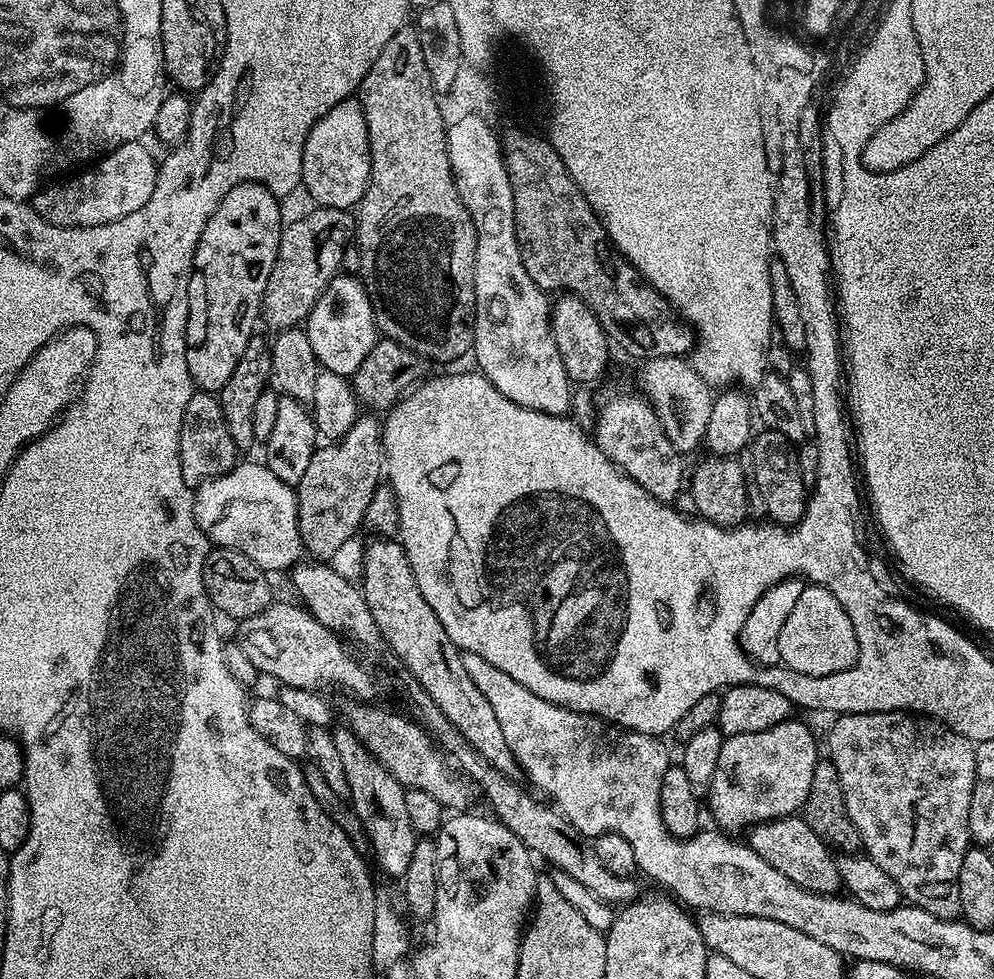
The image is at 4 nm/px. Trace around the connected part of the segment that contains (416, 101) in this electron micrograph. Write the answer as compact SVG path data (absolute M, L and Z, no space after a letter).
M400 26L393 31L390 42L386 42L386 47L383 48L382 54L378 54L378 58L374 58L374 62L370 66L370 70L366 74L366 78L361 82L358 89L358 99L362 110L366 114L366 130L368 131L368 137L370 138L370 154L372 155L372 173L370 174L370 182L366 186L366 194L361 198L358 205L358 219L354 224L354 236L358 241L358 247L360 249L360 257L362 258L362 266L360 267L359 275L362 277L362 283L365 290L368 292L368 297L372 303L372 312L376 316L376 326L377 329L387 339L403 344L405 348L415 352L417 356L423 358L425 361L431 362L431 360L456 360L459 356L469 355L472 352L472 327L476 321L476 286L474 284L474 272L476 270L476 227L474 222L470 218L470 214L466 210L466 206L462 201L460 201L460 195L456 189L456 179L452 173L452 166L450 164L450 158L448 157L448 130L446 127L446 119L440 113L440 104L436 101L436 96L438 96L437 89L434 87L434 77L430 70L427 69L426 61L422 54L422 44L419 42L419 34L415 27L410 26L410 28L404 28L408 26Z

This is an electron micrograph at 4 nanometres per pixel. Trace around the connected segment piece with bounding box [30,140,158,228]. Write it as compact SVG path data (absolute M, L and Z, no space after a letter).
M126 142L99 157L91 167L84 170L89 172L84 172L81 176L73 175L68 178L73 180L68 180L65 184L52 182L41 187L31 197L30 203L46 222L57 224L60 228L93 228L114 222L118 218L126 218L126 214L134 214L134 210L146 206L150 194L154 194L157 167L157 157L152 157L151 150L144 142Z

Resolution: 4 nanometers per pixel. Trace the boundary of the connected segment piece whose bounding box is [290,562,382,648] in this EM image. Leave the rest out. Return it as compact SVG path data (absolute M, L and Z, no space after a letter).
M300 562L291 569L292 588L296 591L295 599L303 607L308 609L309 614L322 626L330 631L349 636L357 640L364 648L381 647L382 637L378 626L374 622L374 614L370 614L370 606L366 606L366 598L359 587L356 588L340 572L335 572L328 562Z

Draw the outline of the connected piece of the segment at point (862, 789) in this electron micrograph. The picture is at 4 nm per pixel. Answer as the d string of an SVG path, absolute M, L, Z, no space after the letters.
M849 712L835 717L828 732L827 755L838 770L850 822L860 835L863 851L894 882L909 905L943 920L960 916L958 870L970 847L970 798L976 781L976 744L938 720L910 712Z

